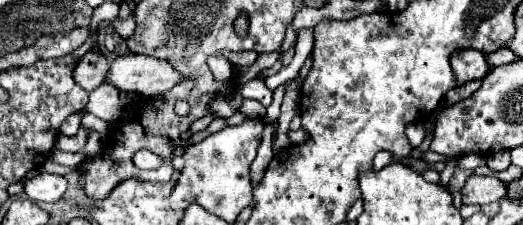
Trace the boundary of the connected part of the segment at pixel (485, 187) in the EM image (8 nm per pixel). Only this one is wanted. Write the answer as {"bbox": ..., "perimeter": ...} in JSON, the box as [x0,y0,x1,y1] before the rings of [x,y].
{"bbox":[462,174,506,204],"perimeter":[[[472,174],[462,188],[464,204],[492,204],[506,196],[506,184],[496,176],[476,176]]]}

